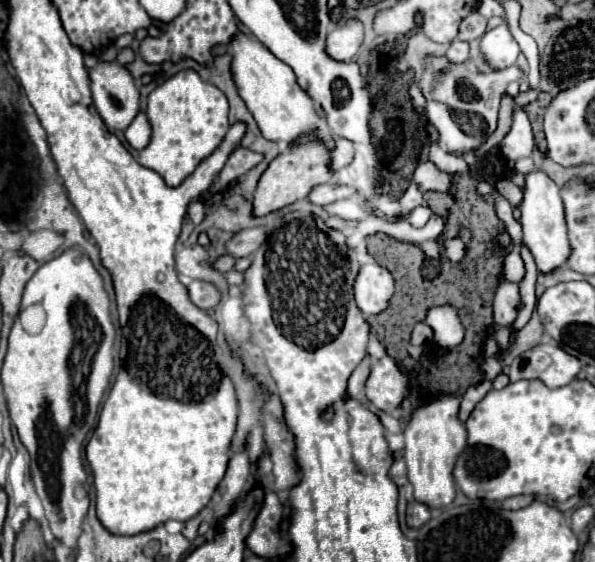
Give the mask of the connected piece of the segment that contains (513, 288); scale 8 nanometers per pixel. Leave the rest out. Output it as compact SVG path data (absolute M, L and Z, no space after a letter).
M503 280L495 292L493 300L493 328L499 330L503 326L511 326L513 320L517 318L517 308L519 308L519 284Z

